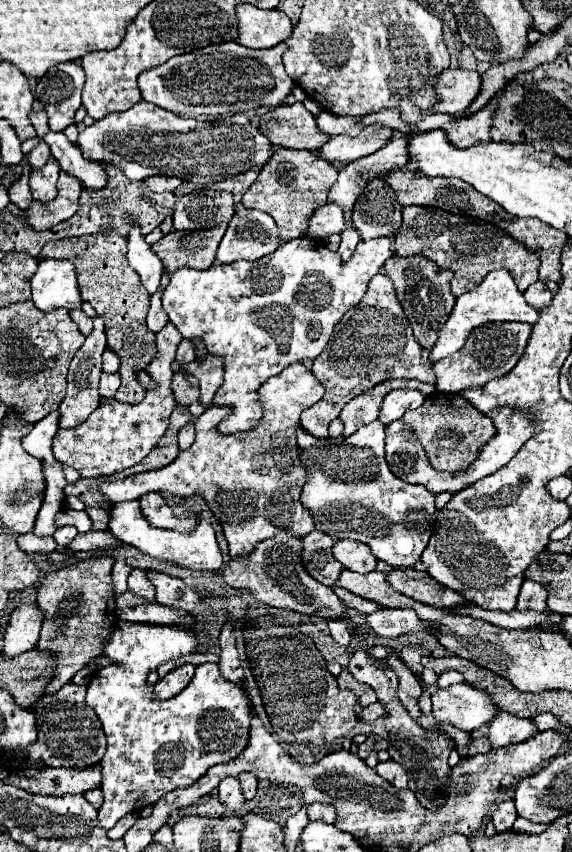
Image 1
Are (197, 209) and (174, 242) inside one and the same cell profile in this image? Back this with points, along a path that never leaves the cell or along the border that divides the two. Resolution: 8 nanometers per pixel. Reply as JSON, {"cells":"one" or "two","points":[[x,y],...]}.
{"cells":"two","points":[[173,229],[179,231],[203,230],[213,228],[214,226],[217,226],[221,223],[229,223]]}

